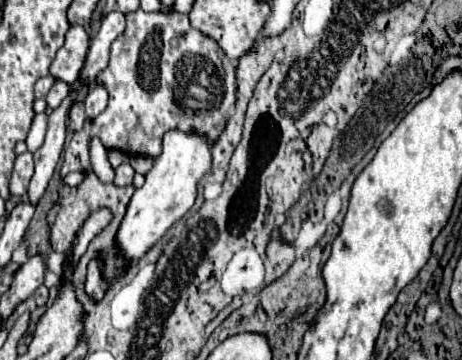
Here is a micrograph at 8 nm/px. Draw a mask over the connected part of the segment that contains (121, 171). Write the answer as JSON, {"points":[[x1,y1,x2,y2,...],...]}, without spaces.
{"points":[[128,163,116,169,116,179,114,179,116,185,132,185,132,179,134,179,134,169]]}

